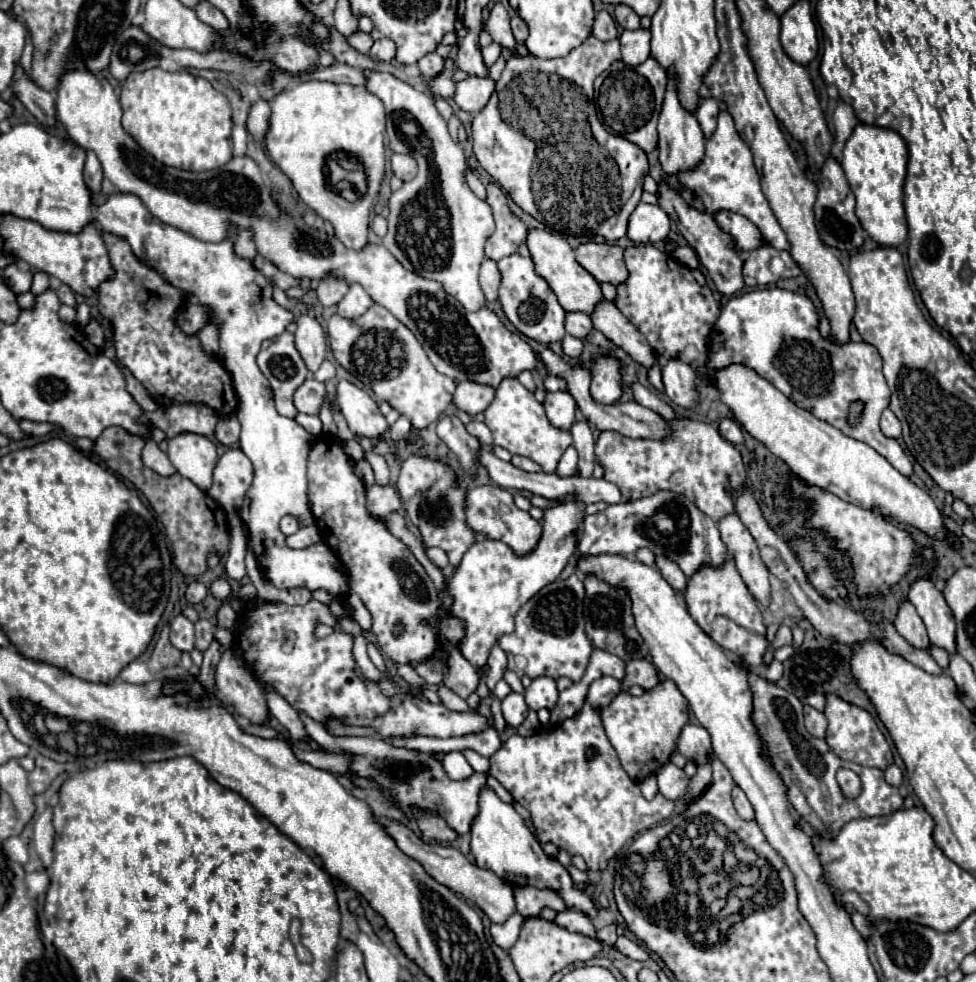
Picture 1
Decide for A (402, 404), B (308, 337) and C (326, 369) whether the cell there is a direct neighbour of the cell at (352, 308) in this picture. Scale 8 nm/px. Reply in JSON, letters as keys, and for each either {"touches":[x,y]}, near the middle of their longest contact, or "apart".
{"A":{"touches":[354,317]},"B":"apart","C":"apart"}

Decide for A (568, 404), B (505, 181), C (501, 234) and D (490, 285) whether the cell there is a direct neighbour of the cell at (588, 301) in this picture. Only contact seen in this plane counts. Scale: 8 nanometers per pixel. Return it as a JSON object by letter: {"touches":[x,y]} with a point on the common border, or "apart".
{"A":"apart","B":{"touches":[556,231]},"C":{"touches":[526,235]},"D":"apart"}

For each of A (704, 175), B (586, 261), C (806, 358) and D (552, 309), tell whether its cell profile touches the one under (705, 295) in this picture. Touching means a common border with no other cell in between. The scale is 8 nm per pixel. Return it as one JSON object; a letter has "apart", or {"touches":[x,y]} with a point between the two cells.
{"A":"apart","B":{"touches":[626,268]},"C":{"touches":[707,339]},"D":"apart"}

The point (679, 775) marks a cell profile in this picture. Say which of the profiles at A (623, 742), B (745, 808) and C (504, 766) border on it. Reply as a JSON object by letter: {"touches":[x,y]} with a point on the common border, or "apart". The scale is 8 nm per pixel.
{"A":{"touches":[661,766]},"B":"apart","C":{"touches":[666,797]}}

